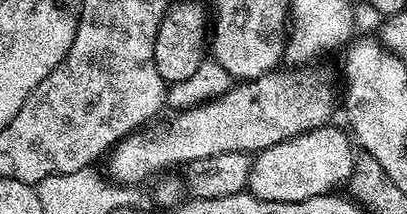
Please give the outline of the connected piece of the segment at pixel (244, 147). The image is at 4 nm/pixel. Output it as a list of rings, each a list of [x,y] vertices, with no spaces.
[[[315,67],[286,68],[251,81],[242,80],[213,101],[176,112],[175,118],[156,133],[130,133],[109,154],[110,176],[120,185],[135,187],[138,181],[146,179],[147,173],[170,165],[186,167],[190,161],[225,155],[229,151],[254,155],[260,149],[328,124],[335,109],[335,89],[330,75],[323,69],[311,69]]]

